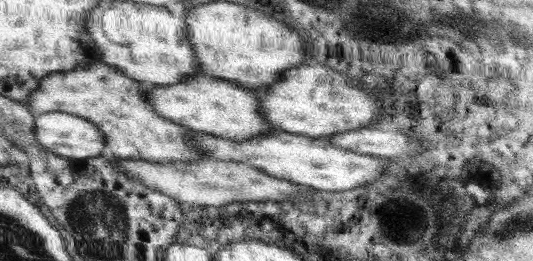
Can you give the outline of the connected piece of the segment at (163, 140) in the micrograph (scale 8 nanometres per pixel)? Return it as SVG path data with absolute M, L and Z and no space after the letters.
M94 61L92 65L80 67L67 72L58 72L48 75L40 83L40 89L29 95L26 101L27 107L33 113L48 113L64 111L72 115L82 116L82 119L92 120L104 131L106 147L102 155L109 158L118 157L131 160L146 160L154 163L167 164L172 162L196 162L206 161L205 147L199 147L193 139L193 132L184 124L174 123L165 116L158 115L156 108L149 103L148 93L151 86L144 84L132 76L119 71L117 67L105 64L102 61Z

